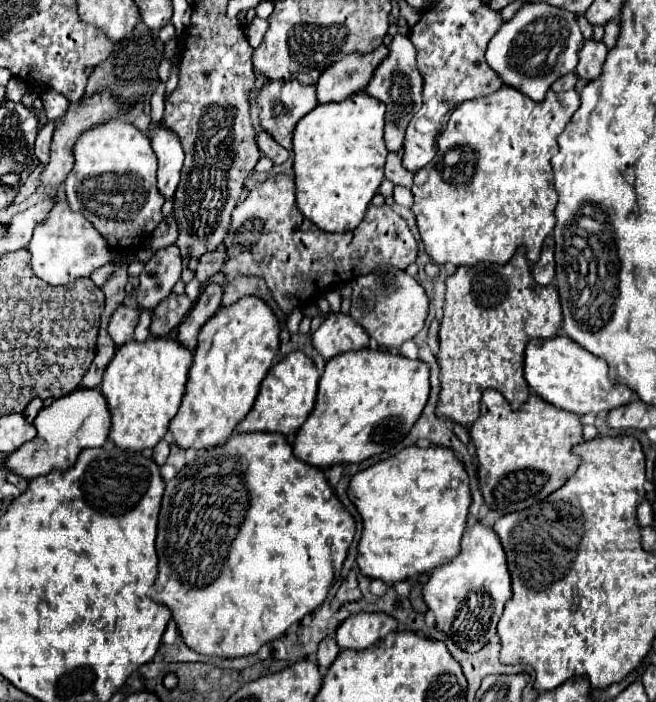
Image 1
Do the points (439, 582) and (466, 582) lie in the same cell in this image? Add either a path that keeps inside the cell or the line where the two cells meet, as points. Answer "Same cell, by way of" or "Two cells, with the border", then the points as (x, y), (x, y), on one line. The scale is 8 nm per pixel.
Same cell, by way of (438, 590)

